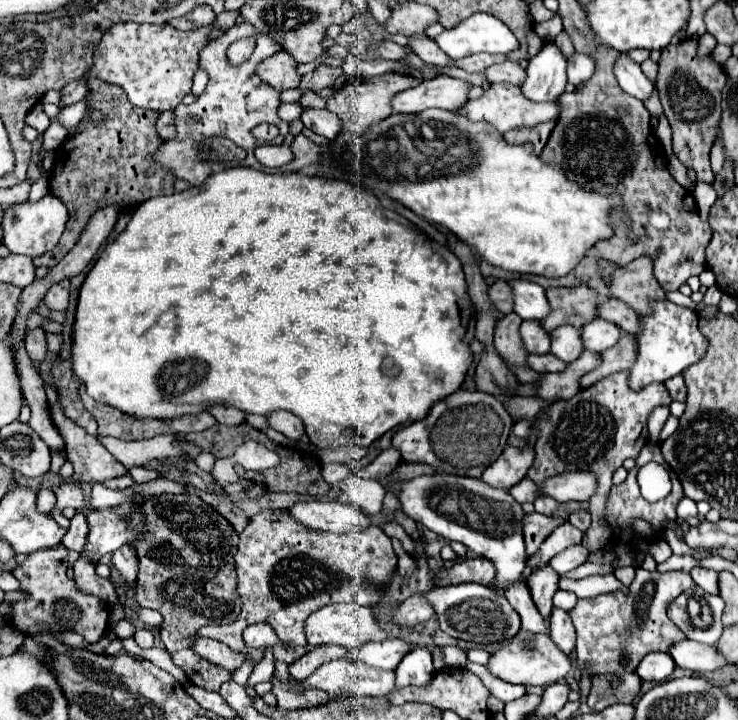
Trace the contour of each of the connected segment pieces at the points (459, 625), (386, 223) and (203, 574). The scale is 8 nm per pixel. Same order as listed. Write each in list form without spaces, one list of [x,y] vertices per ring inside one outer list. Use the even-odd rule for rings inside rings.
[[[460,583],[448,587],[434,587],[424,595],[436,609],[442,631],[446,631],[456,639],[490,645],[490,643],[506,643],[510,641],[510,637],[514,637],[520,631],[518,613],[514,613],[512,605],[506,601],[504,595],[492,591],[486,585]],[[450,607],[452,607],[452,617],[450,617]]]
[[[232,167],[210,175],[202,187],[188,187],[180,193],[154,197],[136,207],[126,229],[100,253],[96,265],[84,279],[76,307],[70,361],[74,375],[86,385],[90,397],[138,419],[180,417],[180,403],[196,405],[198,409],[222,403],[258,415],[284,409],[302,419],[308,439],[318,449],[336,449],[350,443],[368,447],[398,425],[422,421],[434,403],[444,401],[448,395],[462,389],[464,381],[470,377],[474,361],[470,345],[464,343],[470,321],[472,305],[458,257],[448,249],[446,257],[438,253],[426,233],[400,215],[384,209],[378,197],[360,185],[308,177],[296,171],[268,175],[250,167]]]
[[[190,493],[188,495],[160,495],[146,501],[142,509],[146,511],[144,519],[148,525],[148,533],[142,539],[132,543],[140,559],[140,571],[136,579],[136,601],[140,607],[162,613],[164,617],[160,625],[162,643],[166,651],[172,655],[174,663],[188,675],[188,679],[206,691],[218,691],[224,681],[230,681],[230,671],[196,655],[192,651],[192,637],[196,637],[198,629],[204,625],[226,625],[240,615],[242,601],[236,595],[236,565],[234,565],[238,533],[218,511],[214,511],[200,497]]]

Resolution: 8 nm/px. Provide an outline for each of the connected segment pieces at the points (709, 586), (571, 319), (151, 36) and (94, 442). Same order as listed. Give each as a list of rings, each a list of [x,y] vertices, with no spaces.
[[[694,567],[690,573],[692,573],[694,583],[700,585],[706,593],[718,595],[718,571],[712,571],[706,567]]]
[[[548,287],[546,297],[552,307],[552,313],[546,317],[546,321],[542,319],[546,331],[558,329],[560,325],[580,329],[598,317],[598,293],[594,293],[590,287]]]
[[[224,11],[224,13],[220,13],[216,17],[214,25],[208,25],[208,27],[202,27],[202,29],[196,29],[196,31],[178,31],[178,29],[170,27],[168,23],[164,23],[164,25],[116,23],[100,39],[100,43],[96,47],[96,53],[94,53],[94,67],[88,71],[88,75],[90,77],[98,77],[98,79],[102,79],[106,83],[120,85],[126,91],[128,101],[132,105],[136,105],[136,107],[148,107],[148,109],[154,109],[154,111],[174,109],[190,93],[192,77],[194,77],[196,69],[198,69],[198,53],[208,43],[206,35],[214,27],[224,29],[224,31],[230,29],[230,27],[234,27],[236,25],[236,19],[238,19],[238,13],[236,11]]]
[[[44,383],[44,385],[46,385],[46,397],[50,399],[50,417],[54,417],[54,423],[58,425],[58,433],[62,433],[62,439],[64,439],[68,461],[72,461],[72,465],[74,465],[74,477],[72,479],[78,481],[78,483],[104,483],[110,477],[124,475],[126,467],[106,451],[106,447],[98,441],[98,437],[88,435],[80,425],[76,425],[74,421],[70,421],[62,413],[62,407],[58,405],[58,393],[56,393],[56,389],[50,383]]]

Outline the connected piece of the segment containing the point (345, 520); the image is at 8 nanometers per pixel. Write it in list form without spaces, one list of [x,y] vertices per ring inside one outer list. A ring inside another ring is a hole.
[[[300,501],[290,513],[296,521],[316,531],[354,533],[372,525],[372,519],[364,511],[338,501]]]

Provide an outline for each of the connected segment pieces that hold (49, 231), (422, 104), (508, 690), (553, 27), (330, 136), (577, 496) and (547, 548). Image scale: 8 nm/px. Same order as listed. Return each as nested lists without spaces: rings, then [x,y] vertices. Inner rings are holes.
[[[48,193],[46,197],[42,197],[36,203],[16,203],[4,209],[4,221],[2,221],[2,229],[4,229],[4,245],[10,249],[10,253],[18,253],[18,255],[28,255],[28,257],[40,257],[46,251],[54,249],[60,235],[64,233],[64,225],[68,221],[68,209],[66,205],[54,197],[52,193]]]
[[[438,75],[430,81],[422,81],[420,85],[398,93],[392,99],[392,107],[396,113],[418,113],[432,107],[458,111],[468,101],[470,87],[472,85],[462,79]]]
[[[468,661],[468,669],[474,671],[480,677],[480,681],[486,685],[486,689],[490,689],[490,695],[500,699],[502,703],[514,701],[514,699],[518,699],[518,697],[522,697],[526,693],[524,685],[514,685],[514,683],[502,681],[502,679],[494,677],[490,671],[486,671],[486,667],[482,667],[482,665],[474,665],[474,663]]]
[[[554,13],[552,19],[548,19],[548,21],[544,21],[544,23],[536,23],[536,25],[534,25],[534,31],[536,31],[542,39],[546,39],[546,41],[554,41],[554,37],[562,31],[562,19],[558,17],[558,13]]]
[[[304,109],[300,119],[304,127],[326,137],[328,141],[334,141],[334,137],[338,137],[338,133],[342,131],[342,121],[328,109]]]
[[[562,473],[558,477],[550,477],[542,487],[542,495],[550,495],[556,501],[588,501],[594,495],[594,473]]]
[[[562,523],[560,527],[556,527],[546,539],[544,539],[544,543],[540,545],[540,549],[538,549],[538,553],[534,555],[534,557],[530,557],[528,559],[528,567],[542,567],[542,565],[546,565],[556,553],[560,553],[560,551],[564,551],[566,547],[570,547],[570,545],[576,545],[576,543],[580,543],[582,541],[582,531],[578,531],[574,525],[570,525],[570,523]]]

